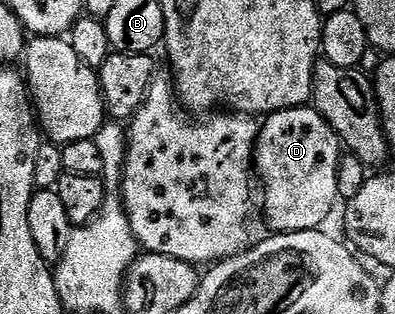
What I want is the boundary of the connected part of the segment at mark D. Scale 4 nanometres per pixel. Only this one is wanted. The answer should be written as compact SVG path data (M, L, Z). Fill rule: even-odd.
M298 105L295 109L266 114L259 140L255 142L253 168L264 182L275 181L271 213L269 209L269 221L275 233L318 229L334 211L341 190L339 149L338 135L314 107Z

